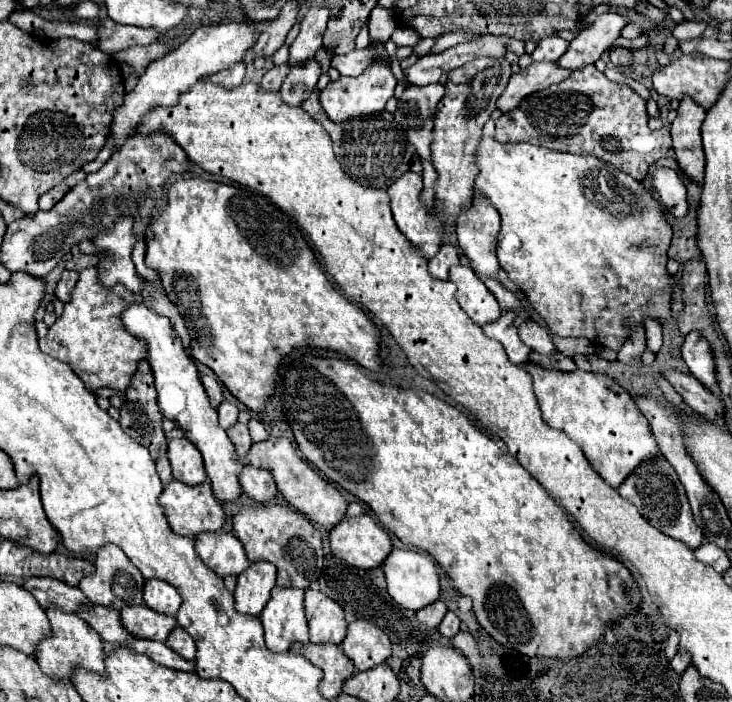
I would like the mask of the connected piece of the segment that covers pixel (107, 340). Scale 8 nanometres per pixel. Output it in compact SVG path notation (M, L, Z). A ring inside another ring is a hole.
M97 268L83 270L71 300L65 304L57 322L47 330L47 336L39 340L39 348L49 356L67 362L91 392L99 388L127 390L139 360L145 360L145 344L121 326L125 302L129 302L129 290L125 292L123 286L105 290L105 286L99 286L97 282Z

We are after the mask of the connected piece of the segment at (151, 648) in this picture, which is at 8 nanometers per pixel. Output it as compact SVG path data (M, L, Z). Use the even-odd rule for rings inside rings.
M135 640L133 644L125 644L133 648L139 654L147 654L151 660L155 660L161 666L181 670L181 672L195 672L195 662L181 658L177 652L173 652L169 646L157 640Z

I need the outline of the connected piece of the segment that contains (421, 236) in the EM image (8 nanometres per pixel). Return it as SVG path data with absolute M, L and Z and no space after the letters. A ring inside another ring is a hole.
M405 172L397 182L393 182L389 186L389 198L391 198L391 212L393 212L393 220L397 224L397 228L401 230L401 234L425 256L431 258L433 254L437 254L441 240L443 240L443 226L441 222L437 222L437 218L427 212L419 200L419 192L423 188L421 176L415 172Z

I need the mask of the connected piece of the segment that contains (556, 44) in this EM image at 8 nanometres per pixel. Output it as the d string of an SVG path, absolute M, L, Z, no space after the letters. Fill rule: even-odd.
M555 34L555 36L549 36L549 38L543 38L543 40L537 44L537 48L535 48L535 52L531 54L531 58L537 60L537 62L541 62L541 60L555 62L555 60L559 60L559 58L565 54L567 44L569 44L569 42L563 40L563 38L559 38L557 34Z

